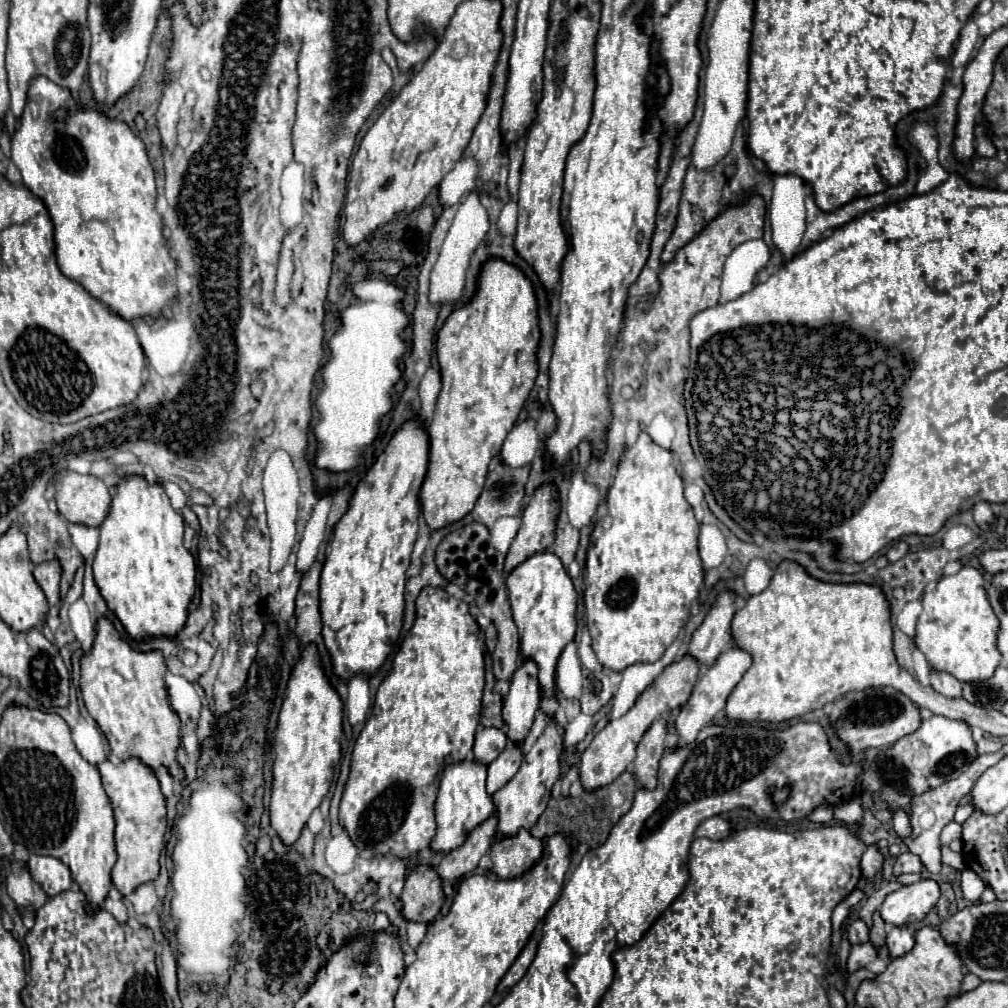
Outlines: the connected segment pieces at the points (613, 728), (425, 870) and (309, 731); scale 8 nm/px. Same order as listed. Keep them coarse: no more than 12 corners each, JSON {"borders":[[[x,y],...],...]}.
{"borders":[[[690,656],[666,666],[578,764],[586,792],[614,782],[652,722],[690,698]],[[426,864],[406,878],[408,922],[430,924],[444,904],[440,876]],[[314,646],[274,734],[270,820],[292,846],[328,794],[344,704]]]}

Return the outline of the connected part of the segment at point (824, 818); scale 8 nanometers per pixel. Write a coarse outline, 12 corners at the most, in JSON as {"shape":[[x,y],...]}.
{"shape":[[830,804],[816,806],[806,818],[820,824],[832,820]]}

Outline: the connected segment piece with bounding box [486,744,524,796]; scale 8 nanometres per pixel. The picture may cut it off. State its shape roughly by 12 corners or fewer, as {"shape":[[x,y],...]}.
{"shape":[[510,744],[490,766],[486,792],[500,790],[522,764],[522,746]]}

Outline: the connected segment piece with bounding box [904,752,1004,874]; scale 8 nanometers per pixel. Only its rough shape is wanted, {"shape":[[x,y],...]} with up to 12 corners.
{"shape":[[1004,752],[978,756],[914,800],[908,850],[938,874],[940,832],[986,768]]}

